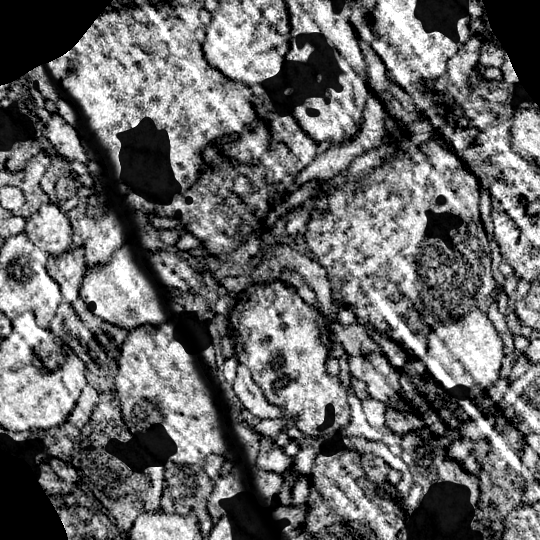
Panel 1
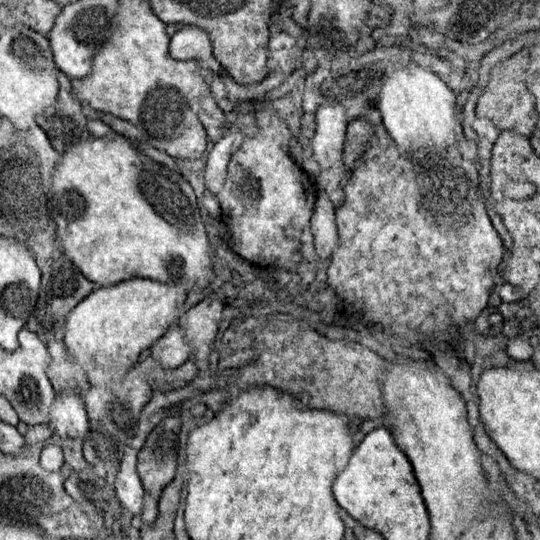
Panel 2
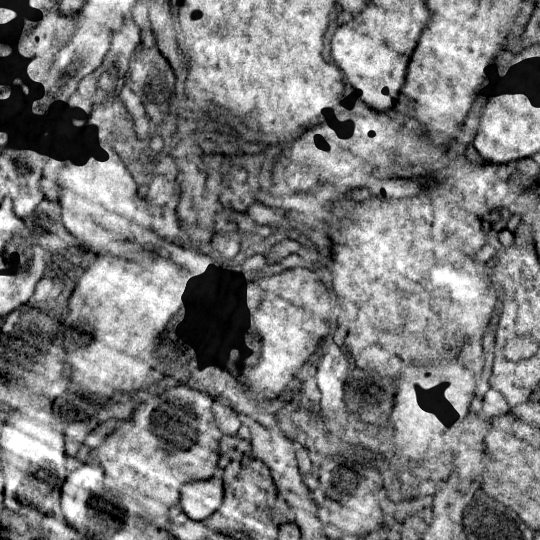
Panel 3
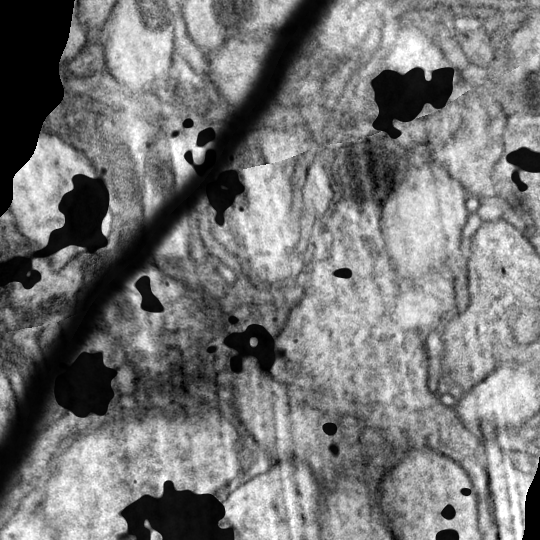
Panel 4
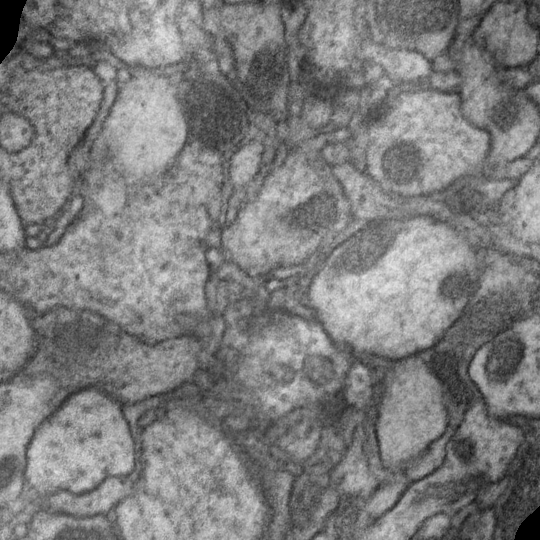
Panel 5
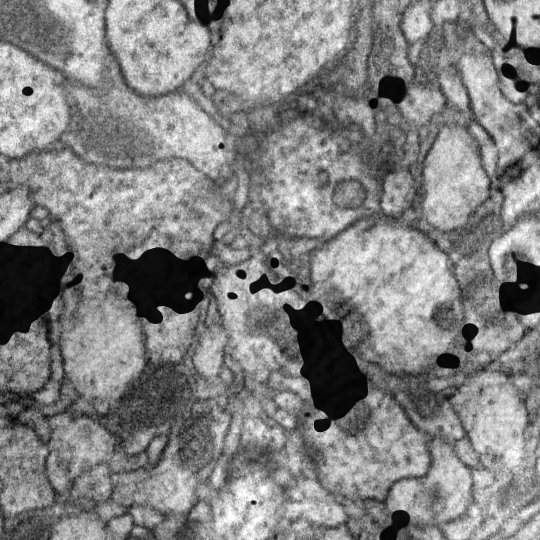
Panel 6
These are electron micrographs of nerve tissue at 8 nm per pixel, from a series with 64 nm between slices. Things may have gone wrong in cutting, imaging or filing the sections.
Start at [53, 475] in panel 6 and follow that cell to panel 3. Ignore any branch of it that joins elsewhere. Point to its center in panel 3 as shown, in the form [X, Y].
[446, 534]

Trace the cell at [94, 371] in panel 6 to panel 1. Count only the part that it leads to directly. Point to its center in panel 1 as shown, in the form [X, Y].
[465, 355]

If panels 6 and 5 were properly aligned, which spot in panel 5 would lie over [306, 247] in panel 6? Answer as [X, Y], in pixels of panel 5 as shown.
[297, 305]

